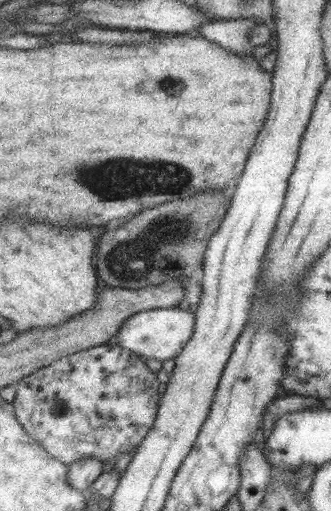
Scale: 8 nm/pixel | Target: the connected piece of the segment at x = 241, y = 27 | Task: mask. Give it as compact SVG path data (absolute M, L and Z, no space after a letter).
M216 20L199 26L195 35L218 44L236 54L252 54L248 31L255 27L253 20Z

